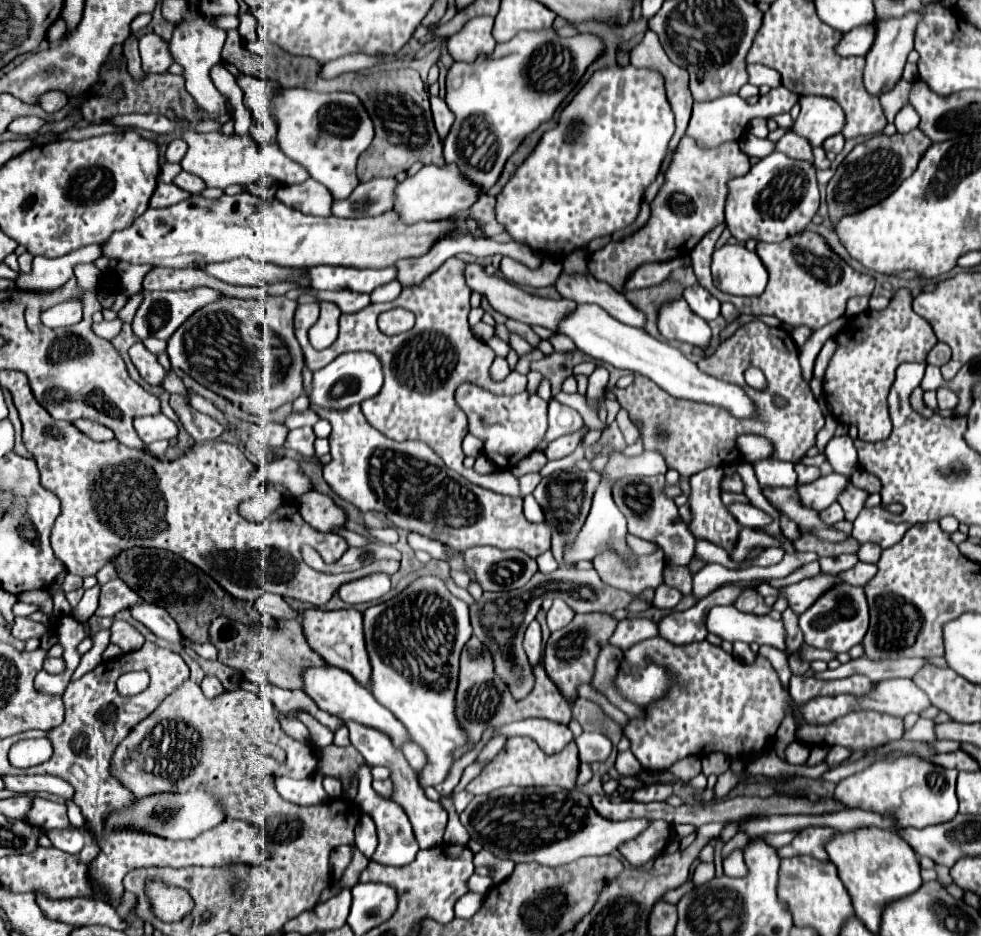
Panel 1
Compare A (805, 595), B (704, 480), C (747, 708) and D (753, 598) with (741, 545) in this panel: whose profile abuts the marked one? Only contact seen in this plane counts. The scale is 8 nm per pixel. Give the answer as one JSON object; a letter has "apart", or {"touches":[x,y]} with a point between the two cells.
{"A":"apart","B":{"touches":[735,539]},"C":"apart","D":"apart"}

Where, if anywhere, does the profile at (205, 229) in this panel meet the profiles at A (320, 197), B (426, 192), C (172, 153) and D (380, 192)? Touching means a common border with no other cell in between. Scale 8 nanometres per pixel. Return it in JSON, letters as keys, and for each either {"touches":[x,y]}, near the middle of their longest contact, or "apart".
{"A":{"touches":[301,211]},"B":{"touches":[418,221]},"C":"apart","D":{"touches":[362,216]}}

